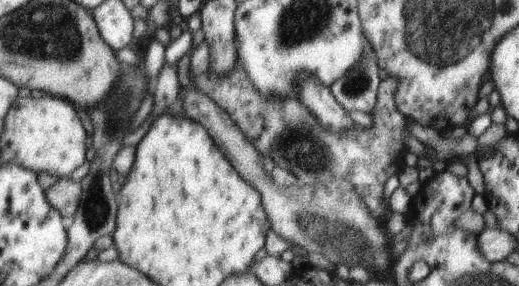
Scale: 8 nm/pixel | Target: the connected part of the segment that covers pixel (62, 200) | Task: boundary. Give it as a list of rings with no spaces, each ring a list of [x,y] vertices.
[[[70,177],[59,179],[59,182],[47,191],[49,200],[63,216],[72,222],[76,218],[77,212],[83,200],[83,183],[75,182]]]

